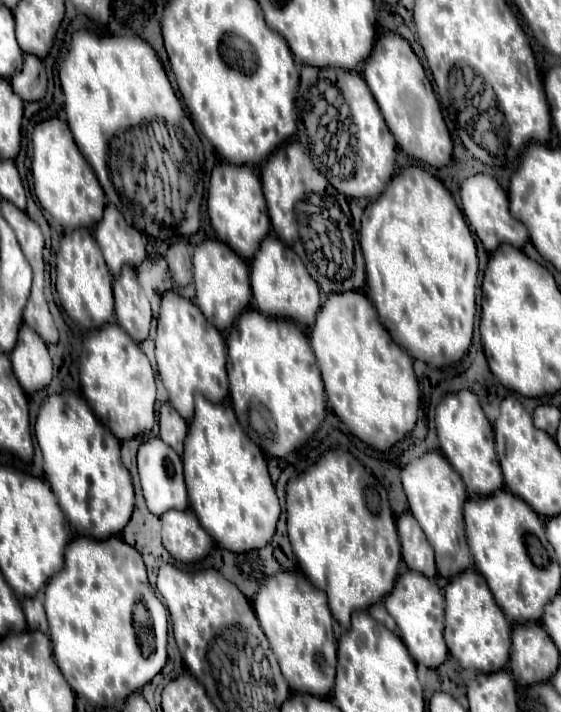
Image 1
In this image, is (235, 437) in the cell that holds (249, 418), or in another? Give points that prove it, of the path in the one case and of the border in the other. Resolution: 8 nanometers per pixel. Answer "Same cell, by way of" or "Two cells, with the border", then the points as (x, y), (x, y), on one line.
Two cells, with the border (229, 400), (241, 428), (267, 457)

